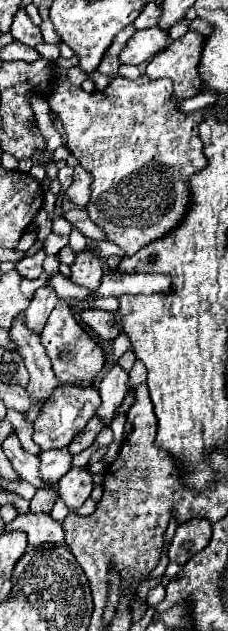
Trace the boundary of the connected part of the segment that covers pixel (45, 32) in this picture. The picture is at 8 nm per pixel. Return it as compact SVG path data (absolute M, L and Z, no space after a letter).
M46 19L42 25L40 25L40 29L42 29L42 37L44 37L44 41L46 43L60 43L60 35L56 35L54 33L54 27L52 27L52 21L50 19Z

